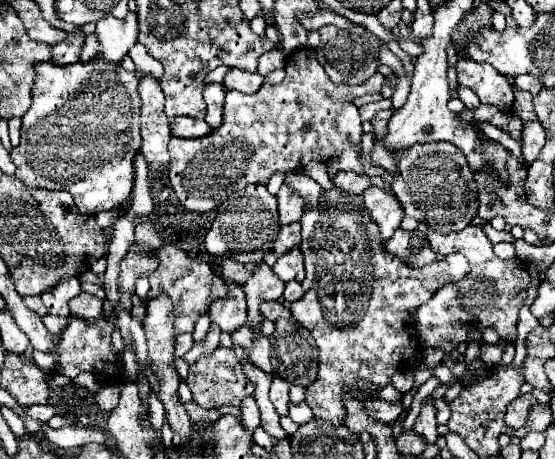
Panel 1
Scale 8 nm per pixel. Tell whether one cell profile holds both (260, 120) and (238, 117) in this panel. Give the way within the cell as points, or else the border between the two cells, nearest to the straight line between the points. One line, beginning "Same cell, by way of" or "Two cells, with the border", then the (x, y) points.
Same cell, by way of (249, 117)

